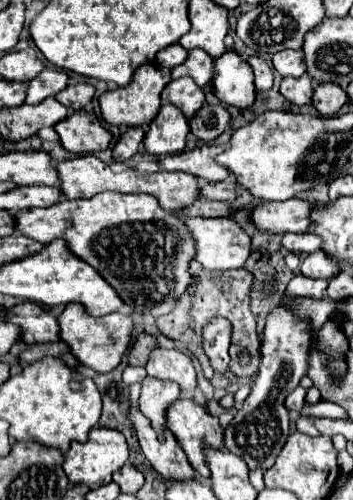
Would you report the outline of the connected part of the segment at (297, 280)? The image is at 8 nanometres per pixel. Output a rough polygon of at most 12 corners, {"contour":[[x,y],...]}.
{"contour":[[296,275],[288,287],[288,295],[322,297],[326,279],[308,279]]}

